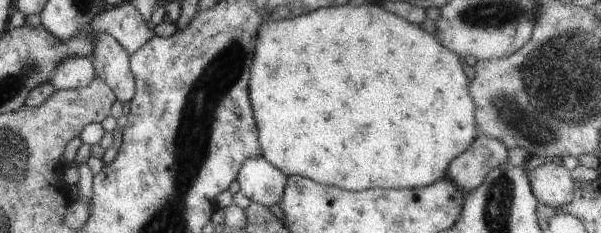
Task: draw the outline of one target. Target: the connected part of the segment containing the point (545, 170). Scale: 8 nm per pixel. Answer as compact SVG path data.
M544 162L526 176L537 202L549 208L561 208L573 198L573 180L562 164Z

